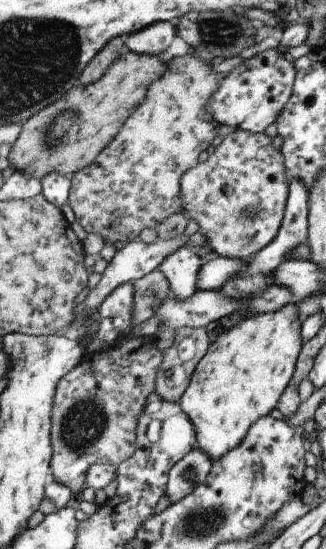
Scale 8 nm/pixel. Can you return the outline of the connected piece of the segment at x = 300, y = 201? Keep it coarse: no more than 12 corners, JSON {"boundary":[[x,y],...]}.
{"boundary":[[289,181],[275,238],[220,289],[245,299],[308,240],[308,188]]}

